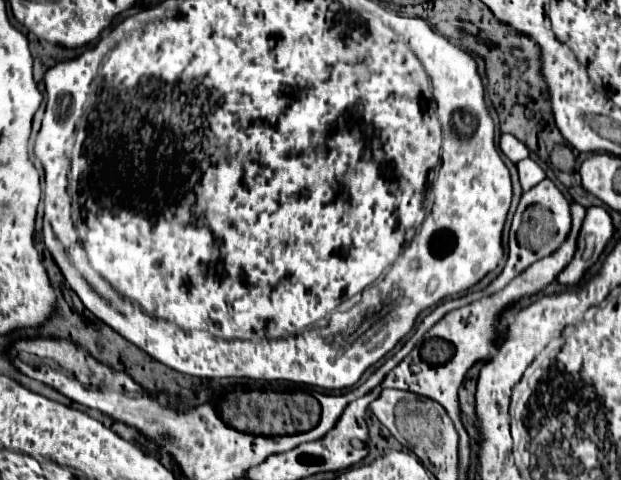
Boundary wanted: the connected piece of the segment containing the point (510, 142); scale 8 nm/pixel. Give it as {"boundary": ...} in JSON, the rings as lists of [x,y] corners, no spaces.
{"boundary":[[[502,134],[502,138],[500,138],[500,150],[516,164],[516,162],[520,162],[520,160],[524,160],[528,154],[530,154],[530,150],[516,138],[516,136],[510,136],[510,134]]]}

